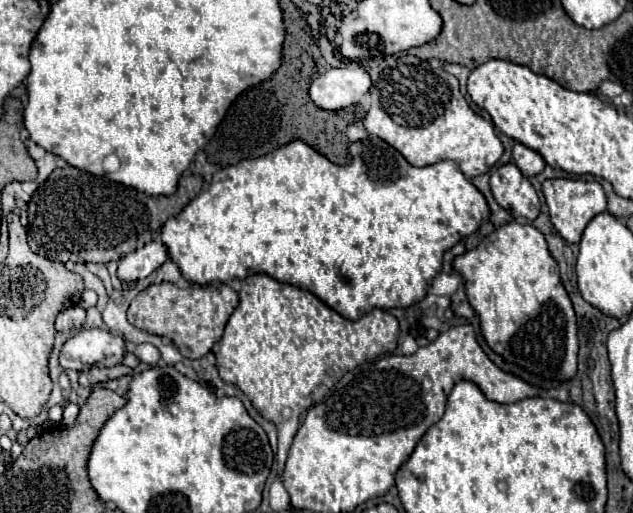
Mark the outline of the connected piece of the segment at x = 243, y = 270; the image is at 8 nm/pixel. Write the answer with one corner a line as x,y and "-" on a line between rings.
379,137
351,143
349,153
349,165
335,165
307,143
291,141
263,157
243,159
217,171
211,185
163,225
161,241
169,259
187,281
197,285
267,273
281,283
311,291
351,321
375,307
409,307
421,301
441,271
443,253
489,217
485,197
453,161
413,167

